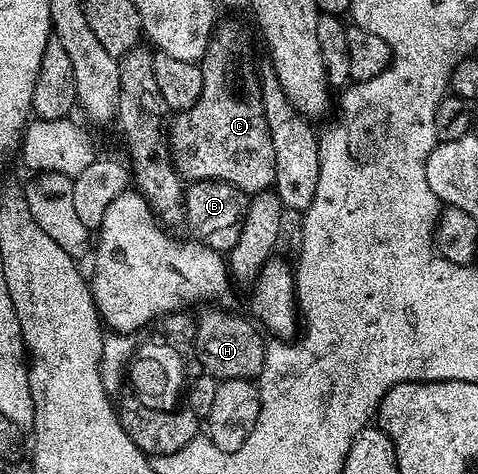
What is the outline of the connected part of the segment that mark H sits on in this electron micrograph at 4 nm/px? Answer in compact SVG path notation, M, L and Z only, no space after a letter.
M206 306L194 322L196 348L202 368L219 380L257 379L263 370L266 356L266 340L244 318L232 316L216 306Z

